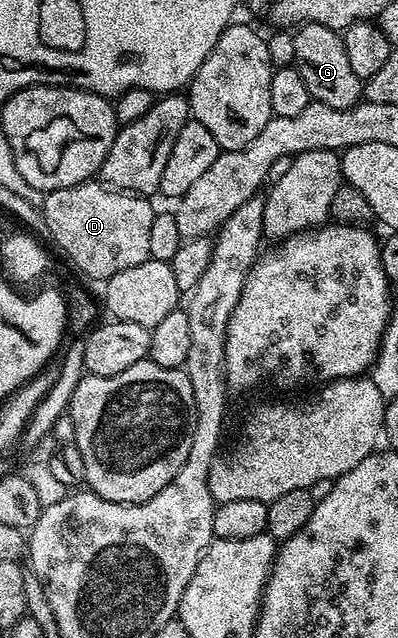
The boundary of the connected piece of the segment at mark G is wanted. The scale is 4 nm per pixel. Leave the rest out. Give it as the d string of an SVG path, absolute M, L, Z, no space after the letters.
M304 24L295 30L293 37L295 66L305 80L306 89L310 91L312 99L339 110L359 104L363 98L363 82L354 74L350 62L347 61L343 36L337 30L321 24Z

